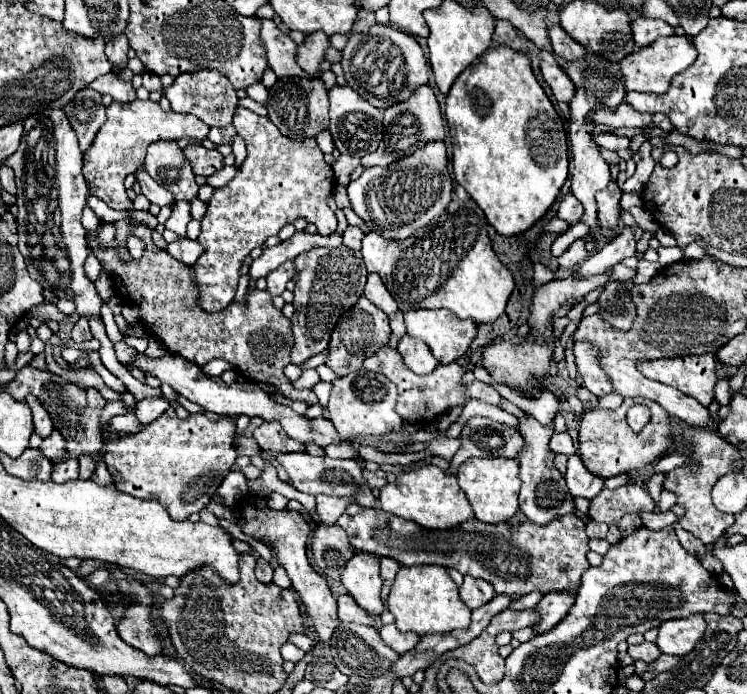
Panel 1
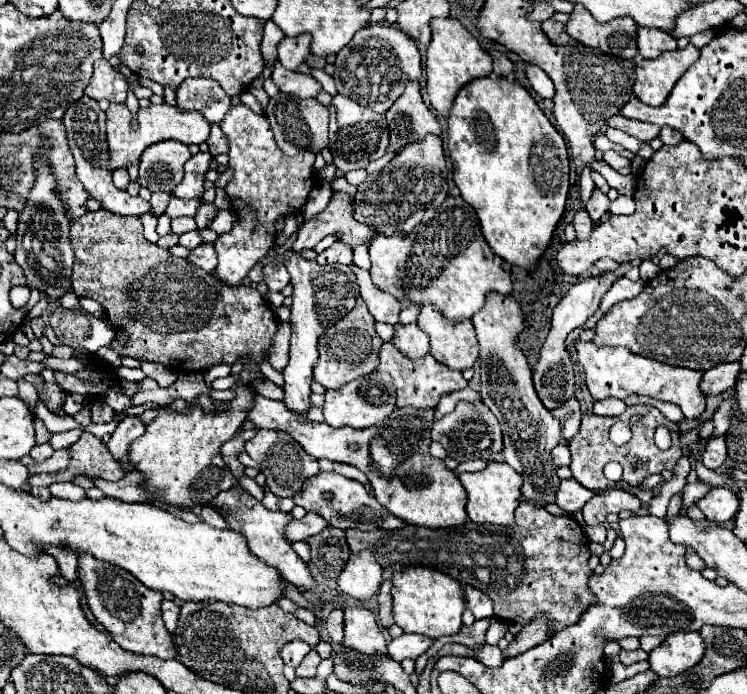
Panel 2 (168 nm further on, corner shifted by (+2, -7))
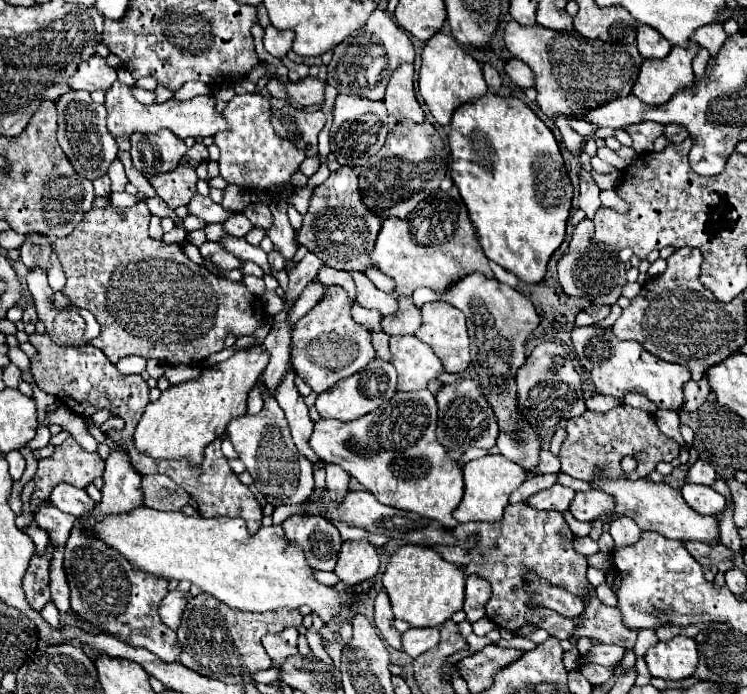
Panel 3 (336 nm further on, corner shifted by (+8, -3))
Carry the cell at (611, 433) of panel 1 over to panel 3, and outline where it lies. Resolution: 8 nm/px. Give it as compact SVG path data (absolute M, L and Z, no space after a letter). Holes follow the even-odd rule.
M619 405L607 413L585 411L581 417L569 419L563 427L567 437L559 451L561 471L581 481L593 479L597 465L605 465L603 469L607 469L607 475L619 477L621 471L617 469L621 469L621 459L627 455L637 461L637 469L635 473L631 473L631 479L647 477L651 471L655 471L657 463L673 461L679 457L679 443L659 431L655 417L643 409L633 409L629 405Z

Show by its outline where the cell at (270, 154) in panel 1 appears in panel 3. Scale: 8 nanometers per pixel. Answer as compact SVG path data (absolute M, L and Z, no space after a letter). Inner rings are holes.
M235 95L225 107L225 119L229 131L215 135L215 145L221 149L219 169L227 183L239 185L247 191L269 191L283 185L299 169L305 159L305 151L297 149L291 141L283 141L275 135L271 125L271 105L263 95Z

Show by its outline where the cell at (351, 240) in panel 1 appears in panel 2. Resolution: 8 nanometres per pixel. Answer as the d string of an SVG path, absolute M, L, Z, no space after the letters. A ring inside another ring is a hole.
M341 241L333 243L329 249L325 249L323 253L317 255L319 265L329 265L329 263L343 263L343 265L351 265L353 263L353 249Z

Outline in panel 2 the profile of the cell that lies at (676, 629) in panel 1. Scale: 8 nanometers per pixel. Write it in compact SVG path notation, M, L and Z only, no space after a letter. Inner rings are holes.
M673 633L649 653L649 665L659 677L671 677L697 665L703 657L703 639L695 633Z

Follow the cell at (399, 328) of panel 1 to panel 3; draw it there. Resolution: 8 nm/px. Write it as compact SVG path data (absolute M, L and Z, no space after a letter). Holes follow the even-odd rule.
M469 273L461 281L453 285L453 289L445 289L445 293L437 293L429 287L419 287L413 293L413 301L417 307L429 301L445 301L457 309L461 309L467 317L467 329L471 337L471 365L479 377L479 385L497 415L499 423L499 439L497 447L499 453L525 471L537 467L537 457L541 451L541 441L537 431L521 417L517 409L517 395L515 395L515 373L525 363L523 345L533 329L539 327L539 315L533 303L521 295L519 291L511 289L497 279L487 279L483 273Z

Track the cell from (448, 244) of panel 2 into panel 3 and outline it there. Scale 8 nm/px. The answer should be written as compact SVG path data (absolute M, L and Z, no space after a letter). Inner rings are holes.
M455 185L449 191L435 189L407 219L387 217L383 221L371 259L379 271L397 281L395 293L399 297L411 295L417 287L431 287L441 293L451 283L473 271L479 271L485 277L493 277L489 259L485 257L475 237L467 207Z

